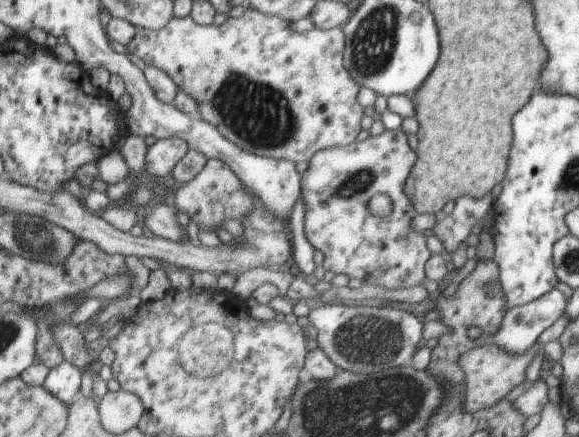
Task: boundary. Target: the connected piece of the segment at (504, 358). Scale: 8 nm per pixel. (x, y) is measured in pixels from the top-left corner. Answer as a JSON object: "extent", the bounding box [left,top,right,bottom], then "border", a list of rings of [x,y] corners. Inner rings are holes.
{"extent":[459,342,539,412],"border":[[[535,342],[532,348],[529,348],[525,354],[513,356],[507,354],[503,348],[494,343],[471,348],[459,356],[459,366],[463,368],[465,374],[465,384],[463,393],[463,410],[465,412],[475,412],[481,409],[491,408],[498,401],[505,398],[513,388],[527,380],[526,370],[534,357],[539,353],[539,342]]]}

